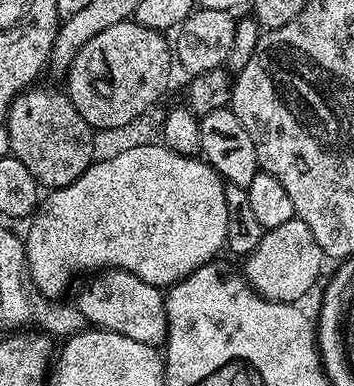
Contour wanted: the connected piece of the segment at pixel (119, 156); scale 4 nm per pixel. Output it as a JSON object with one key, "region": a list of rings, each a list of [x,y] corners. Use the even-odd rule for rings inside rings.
{"region":[[[157,144],[157,146],[128,146],[125,150],[120,150],[117,154],[112,154],[109,158],[93,161],[92,165],[74,180],[74,184],[63,186],[60,190],[48,190],[43,195],[42,201],[36,207],[36,213],[31,215],[27,223],[28,234],[24,238],[24,255],[28,261],[28,276],[31,285],[37,291],[42,292],[43,297],[49,300],[56,300],[60,290],[56,285],[61,282],[68,286],[72,282],[72,277],[82,270],[92,270],[91,272],[103,272],[110,269],[125,270],[132,273],[146,284],[154,285],[159,288],[173,286],[178,280],[190,276],[198,268],[202,268],[206,263],[213,261],[217,257],[219,250],[225,249],[226,228],[228,227],[228,209],[226,208],[226,192],[224,191],[226,183],[214,167],[199,157],[187,158],[178,152],[174,152],[169,146]]]}

